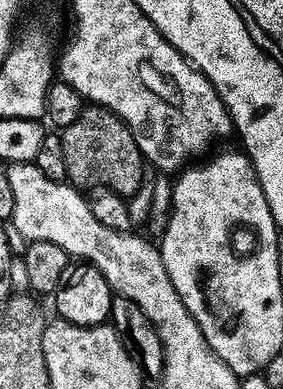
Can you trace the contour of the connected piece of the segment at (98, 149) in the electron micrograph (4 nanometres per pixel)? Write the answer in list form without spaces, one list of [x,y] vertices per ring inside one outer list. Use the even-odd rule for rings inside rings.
[[[85,106],[59,133],[62,142],[62,158],[66,158],[67,183],[80,190],[106,187],[120,197],[133,196],[145,183],[144,168],[146,161],[134,142],[134,134],[108,108]]]

